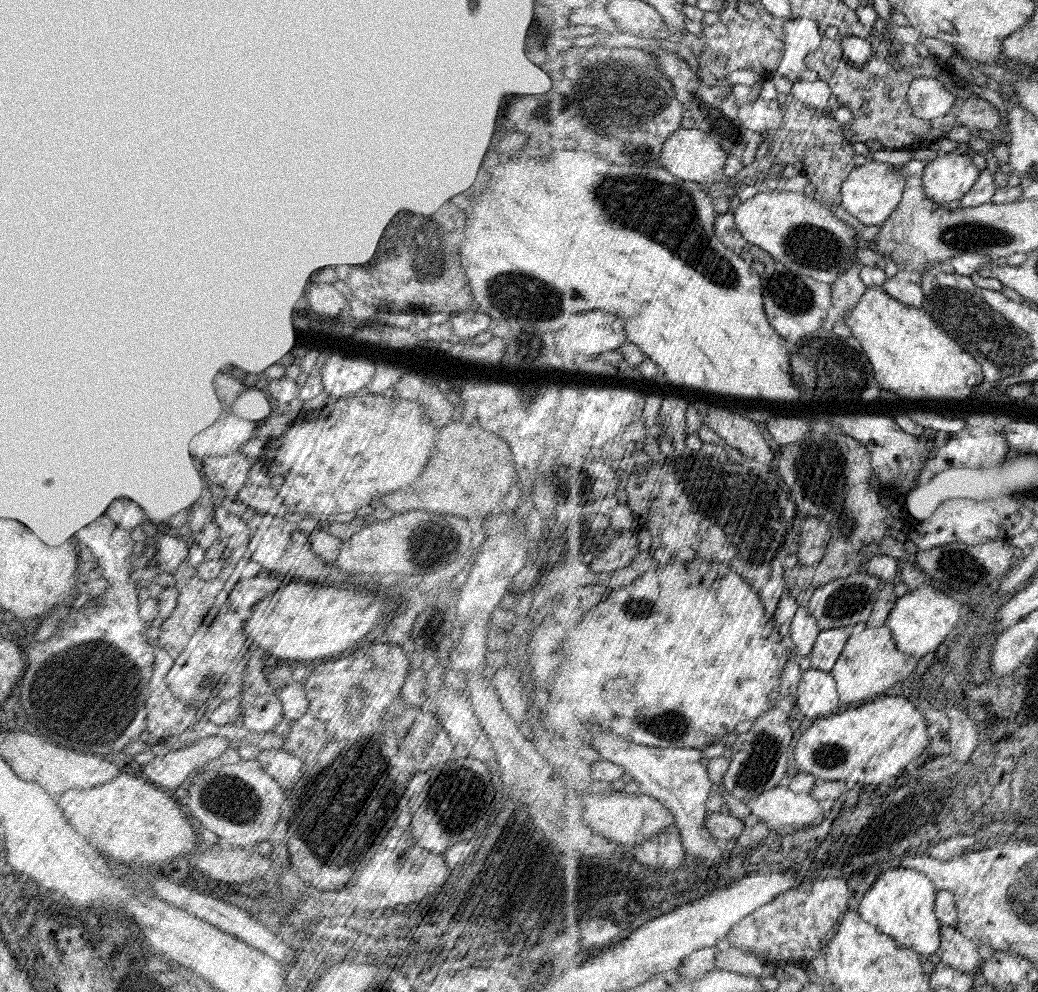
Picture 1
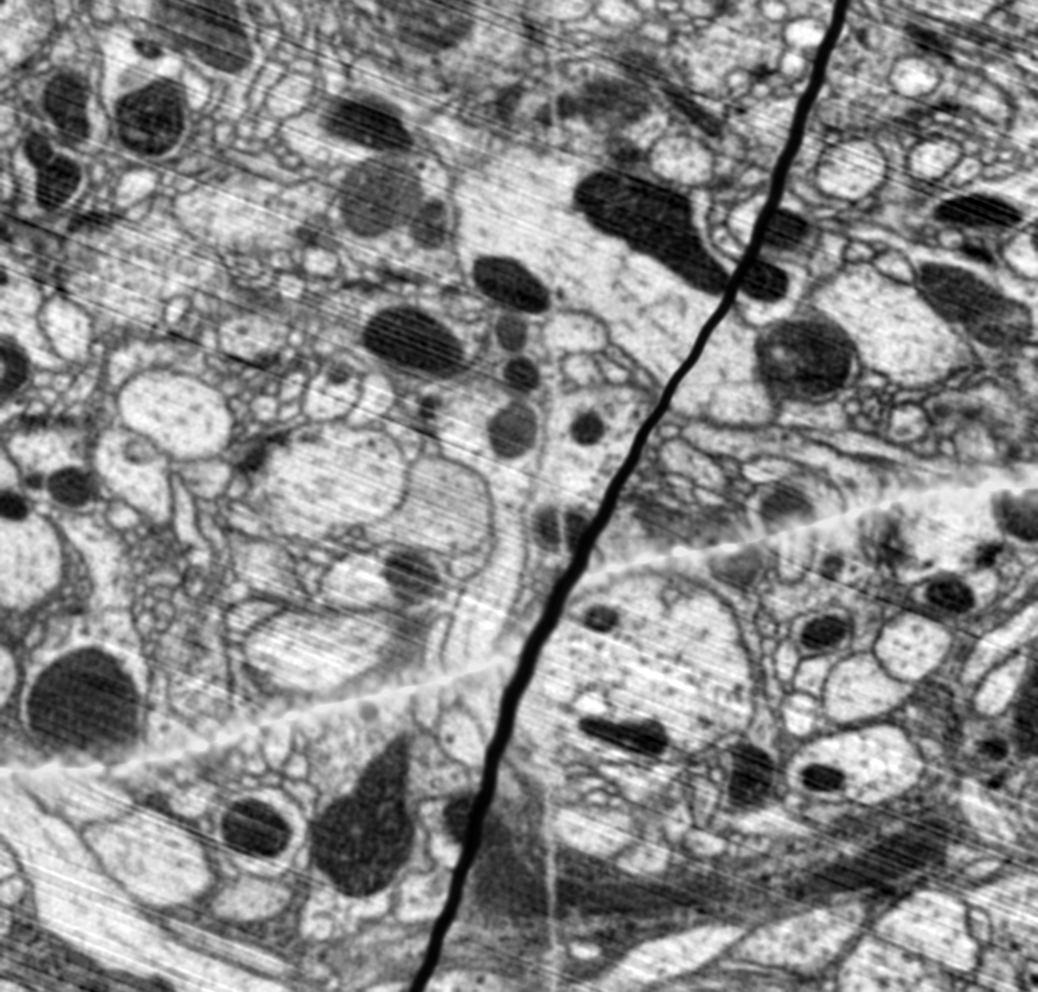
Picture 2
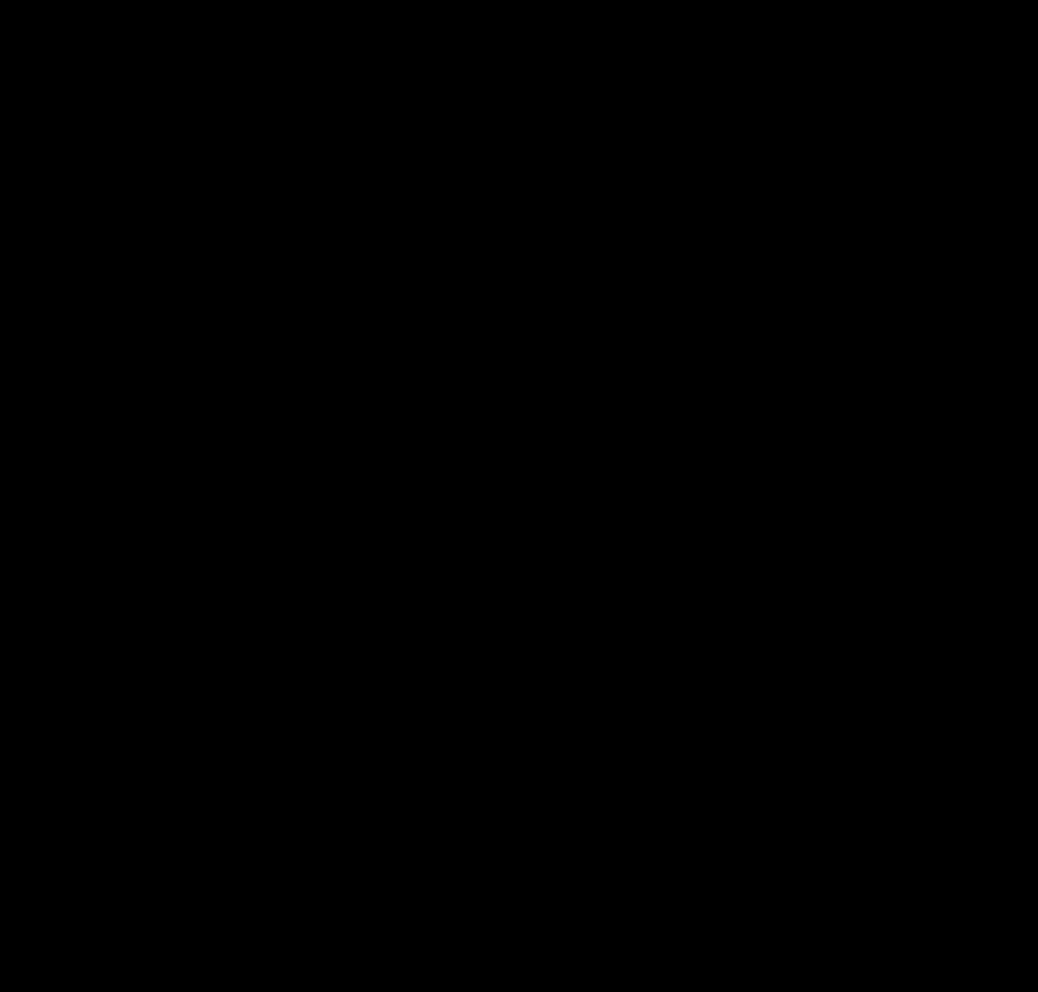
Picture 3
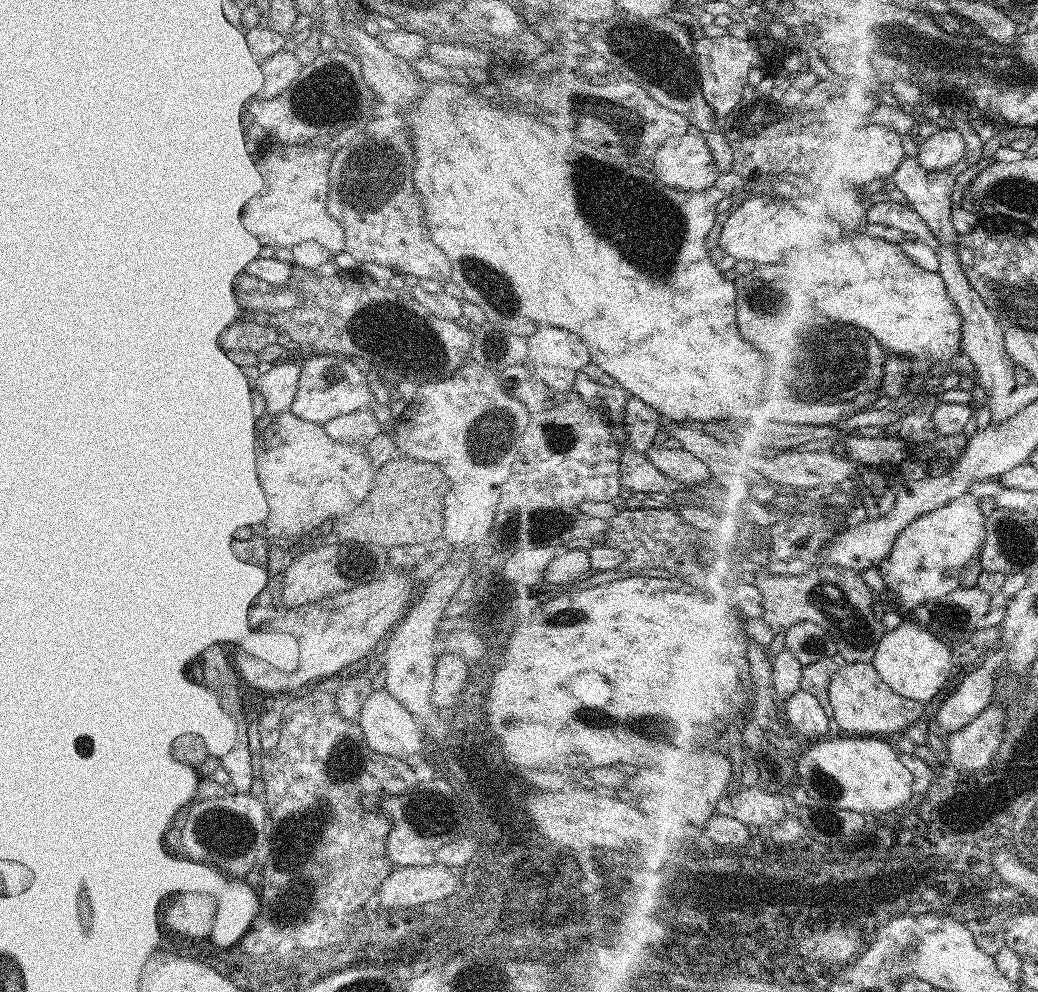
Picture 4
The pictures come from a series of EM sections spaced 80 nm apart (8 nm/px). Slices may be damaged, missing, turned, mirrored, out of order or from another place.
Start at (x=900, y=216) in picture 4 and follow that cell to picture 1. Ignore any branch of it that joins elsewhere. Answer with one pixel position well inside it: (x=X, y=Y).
(x=1004, y=335)

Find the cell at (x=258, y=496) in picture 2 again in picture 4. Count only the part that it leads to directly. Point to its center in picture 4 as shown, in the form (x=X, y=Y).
(x=287, y=481)

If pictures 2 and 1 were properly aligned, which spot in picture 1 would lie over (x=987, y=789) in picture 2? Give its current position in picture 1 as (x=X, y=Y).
(x=975, y=763)

